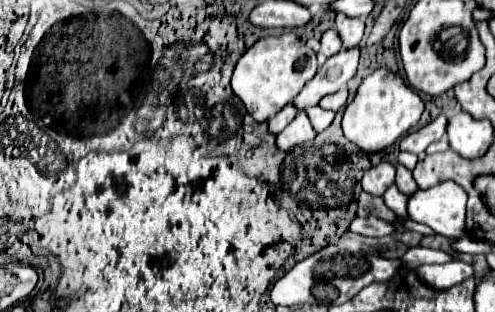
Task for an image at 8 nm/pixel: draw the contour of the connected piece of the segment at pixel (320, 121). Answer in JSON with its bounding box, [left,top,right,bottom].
[306,105,336,133]

